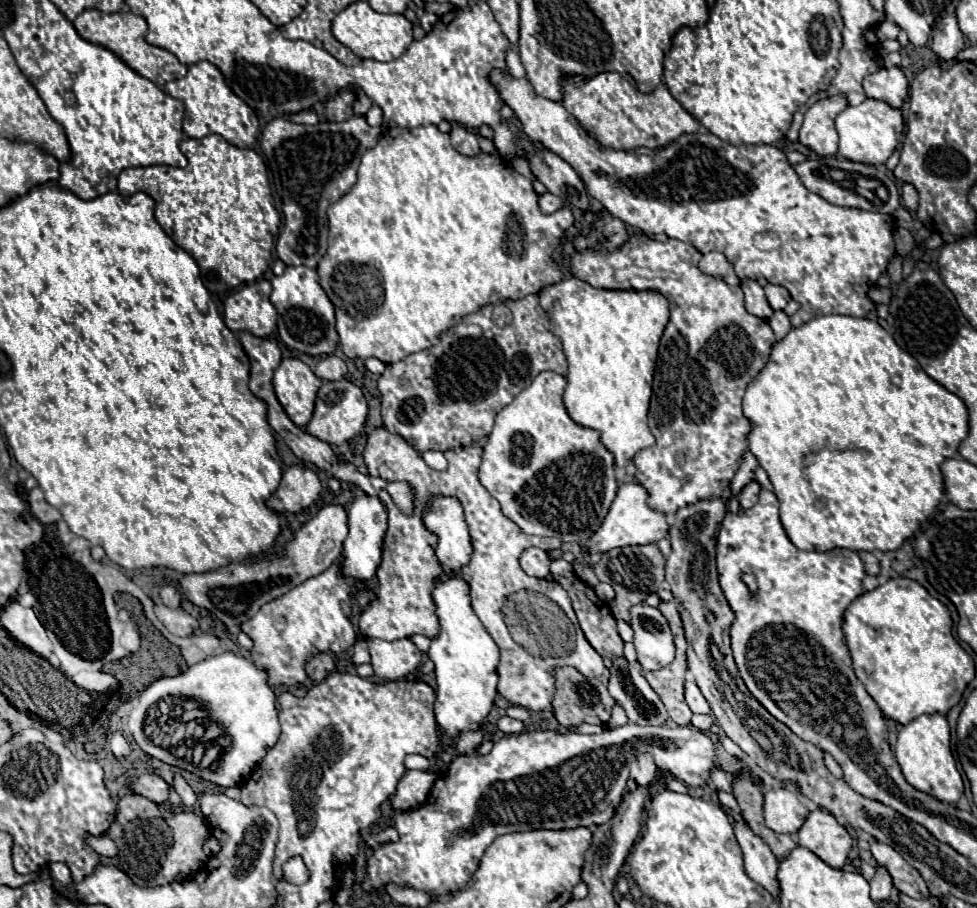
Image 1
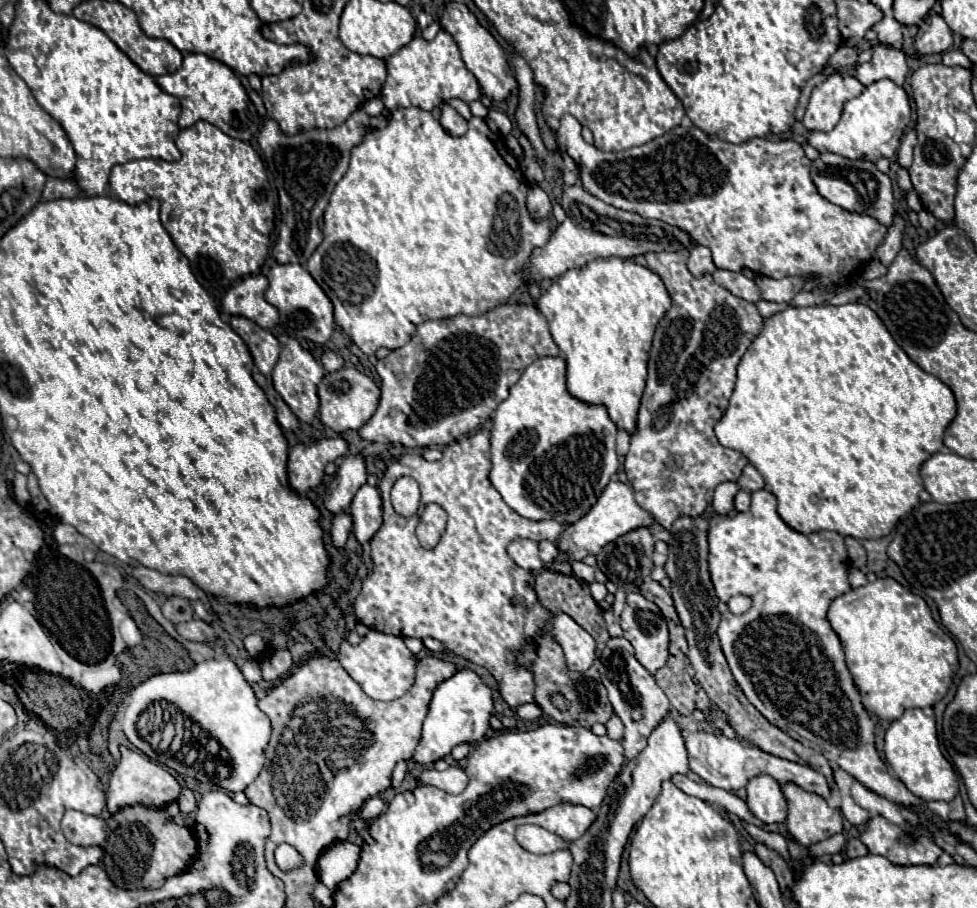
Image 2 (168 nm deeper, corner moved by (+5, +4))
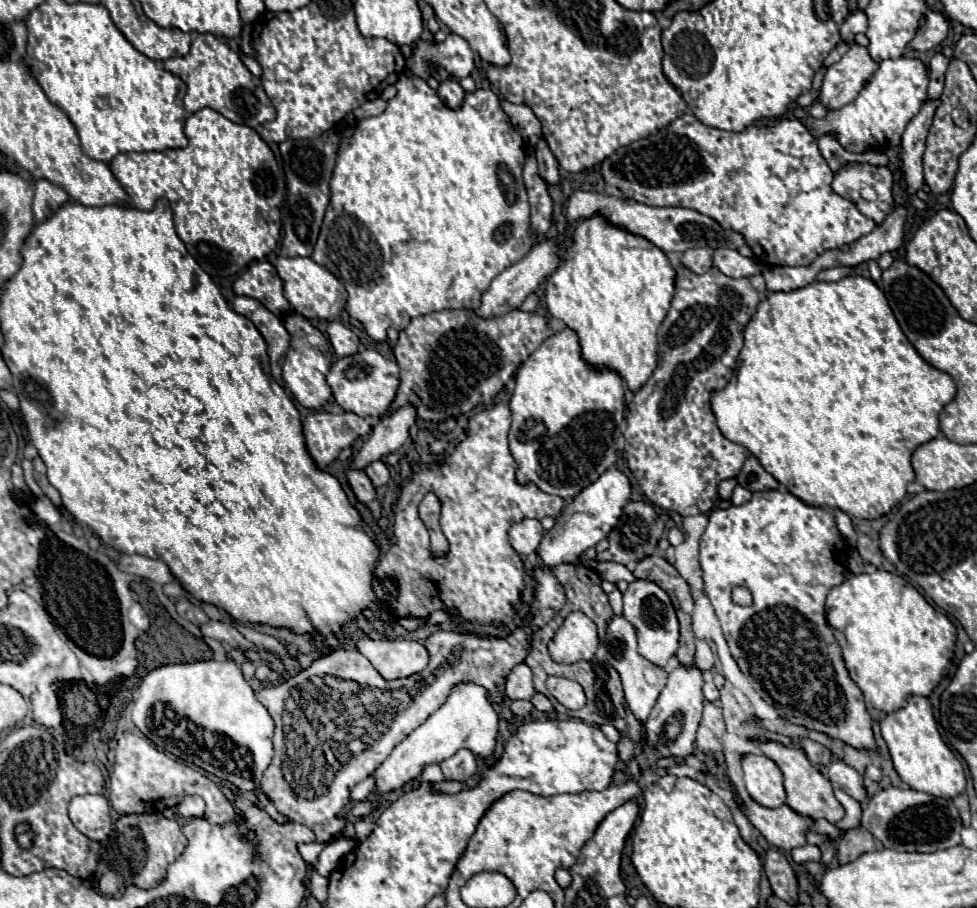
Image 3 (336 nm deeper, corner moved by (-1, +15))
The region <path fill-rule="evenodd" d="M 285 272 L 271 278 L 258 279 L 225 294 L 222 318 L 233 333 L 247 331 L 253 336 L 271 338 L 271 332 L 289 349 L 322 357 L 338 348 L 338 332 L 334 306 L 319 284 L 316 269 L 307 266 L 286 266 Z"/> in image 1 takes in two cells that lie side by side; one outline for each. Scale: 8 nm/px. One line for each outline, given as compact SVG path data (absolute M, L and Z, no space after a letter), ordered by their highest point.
M286 266L281 275L269 278L272 285L270 300L277 309L278 324L276 336L289 349L304 352L311 356L322 357L334 354L338 348L338 332L334 306L325 290L319 284L316 269L307 266Z
M269 278L258 279L225 294L222 318L233 333L247 331L253 336L271 338L278 324L277 309L270 300L272 285Z

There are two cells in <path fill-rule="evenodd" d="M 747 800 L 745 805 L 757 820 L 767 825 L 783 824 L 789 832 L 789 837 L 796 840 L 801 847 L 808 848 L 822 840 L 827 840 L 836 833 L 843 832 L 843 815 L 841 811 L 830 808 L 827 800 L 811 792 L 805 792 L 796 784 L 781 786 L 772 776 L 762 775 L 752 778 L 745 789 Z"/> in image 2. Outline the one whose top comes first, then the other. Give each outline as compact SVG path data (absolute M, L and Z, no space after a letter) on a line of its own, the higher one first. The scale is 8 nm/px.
M762 775L752 778L745 789L745 805L757 820L767 825L786 823L788 804L782 787L772 776Z
M796 784L781 787L788 804L785 829L801 847L808 848L843 832L843 815L838 809L830 808L827 800L805 792Z

